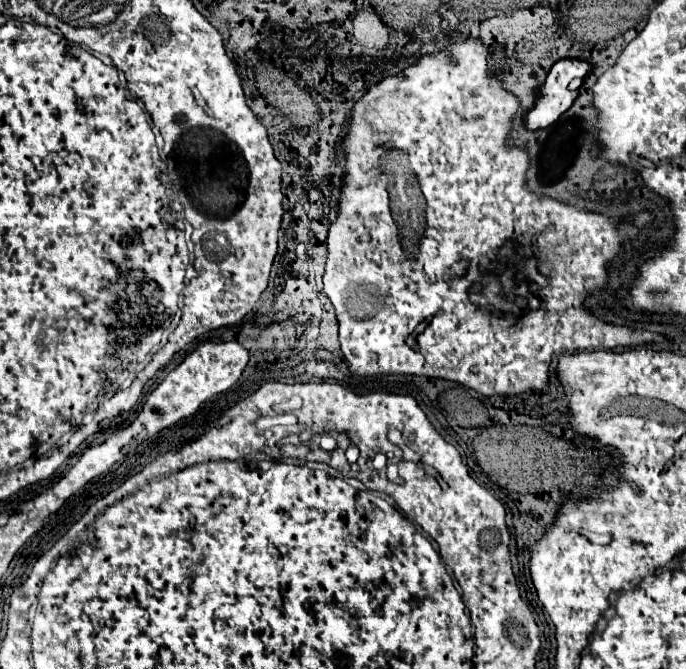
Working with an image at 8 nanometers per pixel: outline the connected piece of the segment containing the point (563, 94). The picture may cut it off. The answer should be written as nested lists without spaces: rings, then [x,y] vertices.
[[[563,58],[557,60],[547,74],[547,80],[541,88],[541,96],[537,98],[535,108],[525,116],[525,124],[529,130],[547,128],[559,120],[567,108],[575,102],[577,90],[571,90],[569,84],[573,80],[583,80],[591,72],[593,64],[581,58]]]

